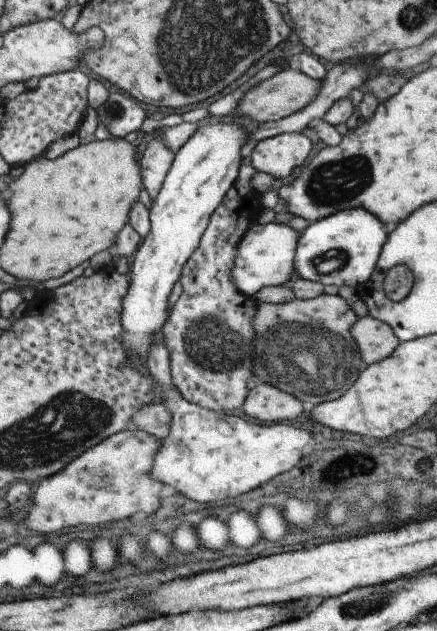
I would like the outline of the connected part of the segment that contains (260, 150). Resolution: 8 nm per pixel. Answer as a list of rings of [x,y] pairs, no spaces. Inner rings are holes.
[[[298,132],[281,133],[261,139],[246,159],[259,173],[287,178],[303,164],[311,152],[311,142]]]

